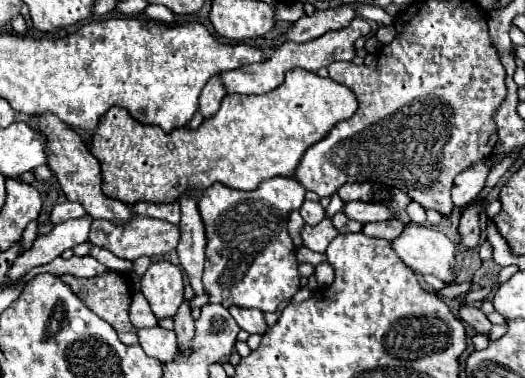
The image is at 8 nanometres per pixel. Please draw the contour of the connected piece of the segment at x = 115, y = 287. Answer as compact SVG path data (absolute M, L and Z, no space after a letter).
M106 271L106 273L90 277L90 279L80 279L80 277L72 277L72 275L64 275L62 281L66 285L70 285L70 289L86 303L86 307L90 311L94 311L98 317L102 317L104 321L108 321L116 329L116 333L118 333L122 343L126 343L126 345L136 345L138 343L136 329L134 329L134 325L128 319L128 307L130 307L130 301L132 301L130 285L128 285L128 281L118 271Z

